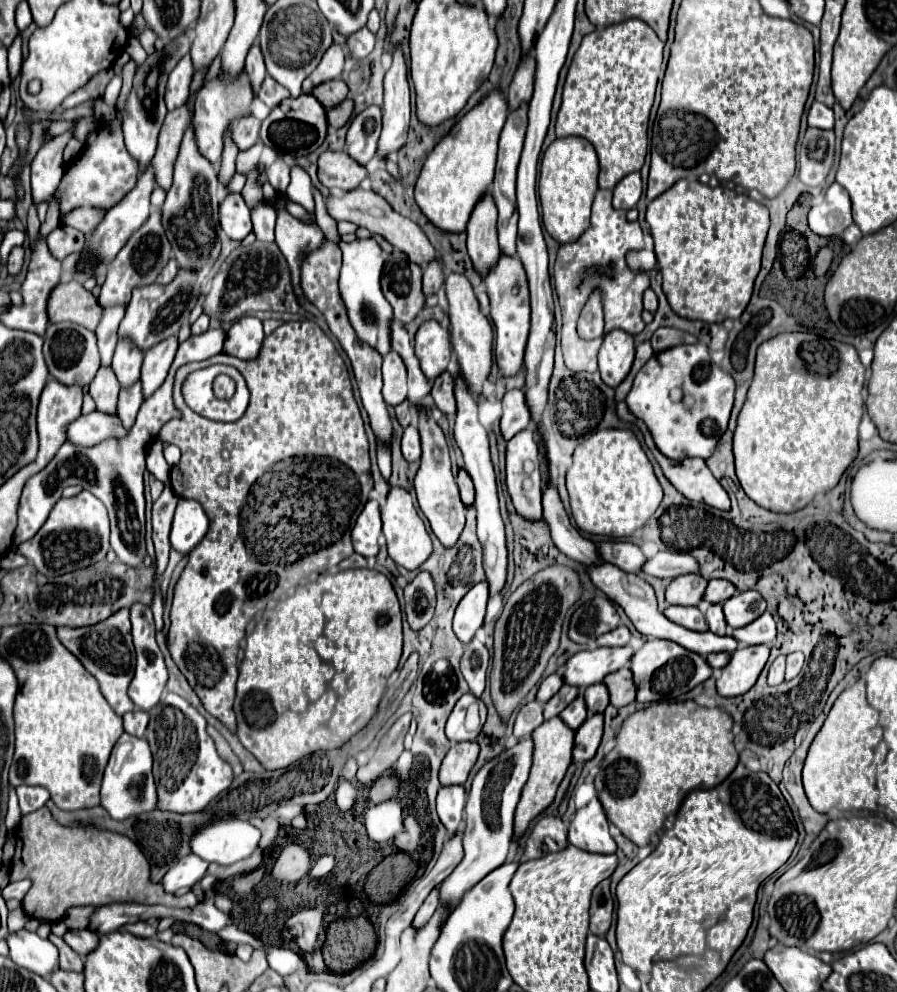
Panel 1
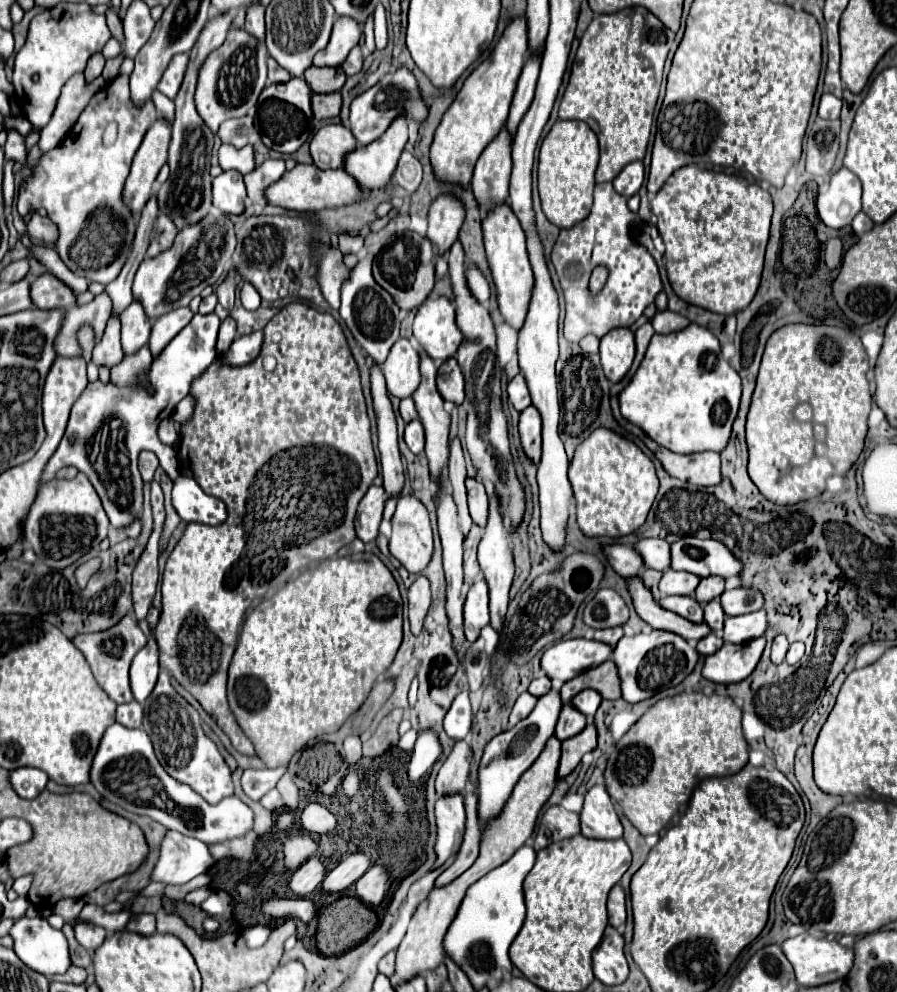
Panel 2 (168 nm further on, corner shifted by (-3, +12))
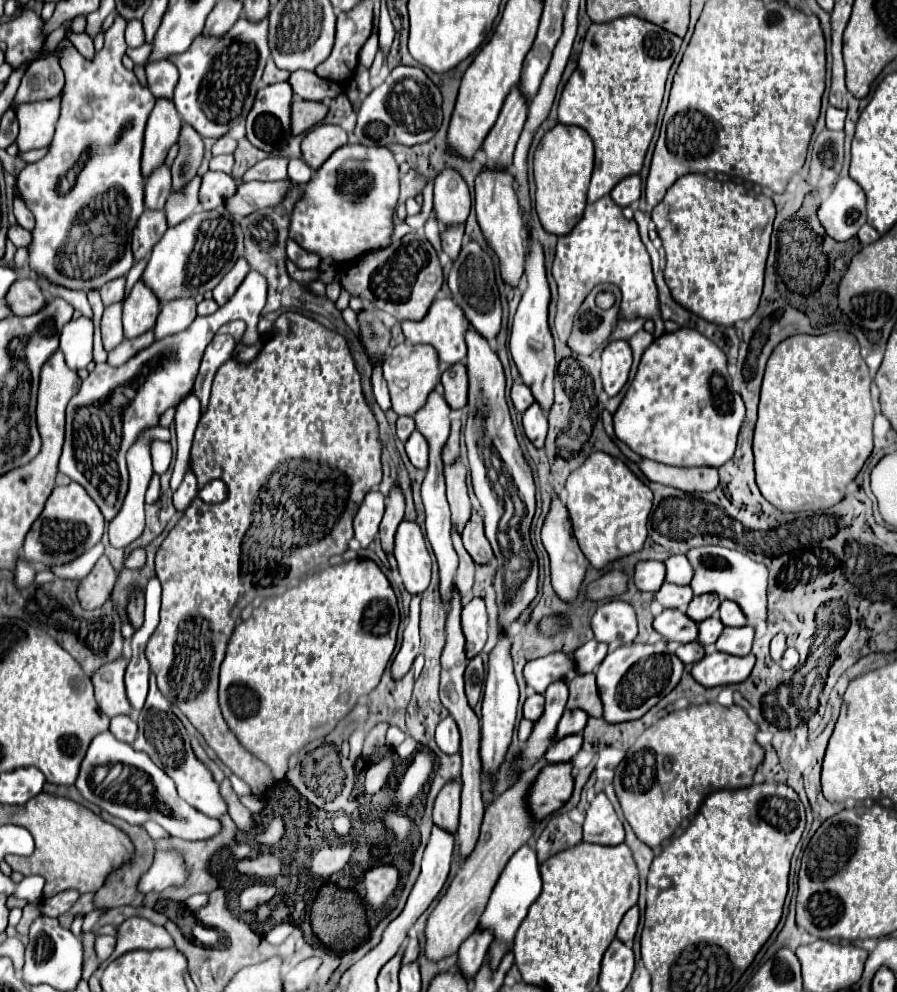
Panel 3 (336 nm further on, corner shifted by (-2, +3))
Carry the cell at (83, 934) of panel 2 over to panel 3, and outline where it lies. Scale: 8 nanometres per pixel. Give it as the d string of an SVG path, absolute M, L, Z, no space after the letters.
M97 936L97 940L95 940L95 952L101 958L101 962L109 960L113 950L115 950L115 936Z

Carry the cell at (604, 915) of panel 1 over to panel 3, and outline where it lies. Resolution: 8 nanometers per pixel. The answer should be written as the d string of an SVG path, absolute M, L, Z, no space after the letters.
M633 906L633 908L623 916L621 926L619 926L619 930L617 930L617 938L619 938L621 942L625 942L625 944L633 942L635 932L637 932L637 926L639 926L639 908Z

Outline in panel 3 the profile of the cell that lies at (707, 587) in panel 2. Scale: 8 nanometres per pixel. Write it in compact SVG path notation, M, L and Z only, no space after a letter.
M701 594L701 596L695 596L687 608L687 616L693 620L693 622L703 622L707 620L709 616L713 616L717 610L719 610L719 598L713 596L713 594Z

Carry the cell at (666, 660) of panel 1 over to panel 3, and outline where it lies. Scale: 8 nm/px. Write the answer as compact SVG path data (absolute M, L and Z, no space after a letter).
M663 640L657 644L619 646L605 656L599 670L595 672L599 698L603 702L603 720L609 724L639 720L677 686L681 674L683 662L667 648Z

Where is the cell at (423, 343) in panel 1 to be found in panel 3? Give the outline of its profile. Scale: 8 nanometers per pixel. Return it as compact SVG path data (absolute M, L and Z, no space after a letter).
M437 298L427 316L419 322L401 322L401 330L405 334L405 338L411 344L431 344L437 348L439 352L439 360L445 364L457 364L461 360L465 360L467 356L467 346L465 346L465 332L469 330L469 322L465 318L465 312L451 300L451 298Z

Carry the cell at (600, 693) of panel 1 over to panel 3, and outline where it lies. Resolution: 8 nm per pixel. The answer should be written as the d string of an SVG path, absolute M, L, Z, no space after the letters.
M567 710L563 714L563 718L559 720L559 726L555 730L555 736L553 736L553 742L559 742L561 738L569 736L569 734L579 734L583 728L585 728L585 722L587 722L587 714L583 710Z

